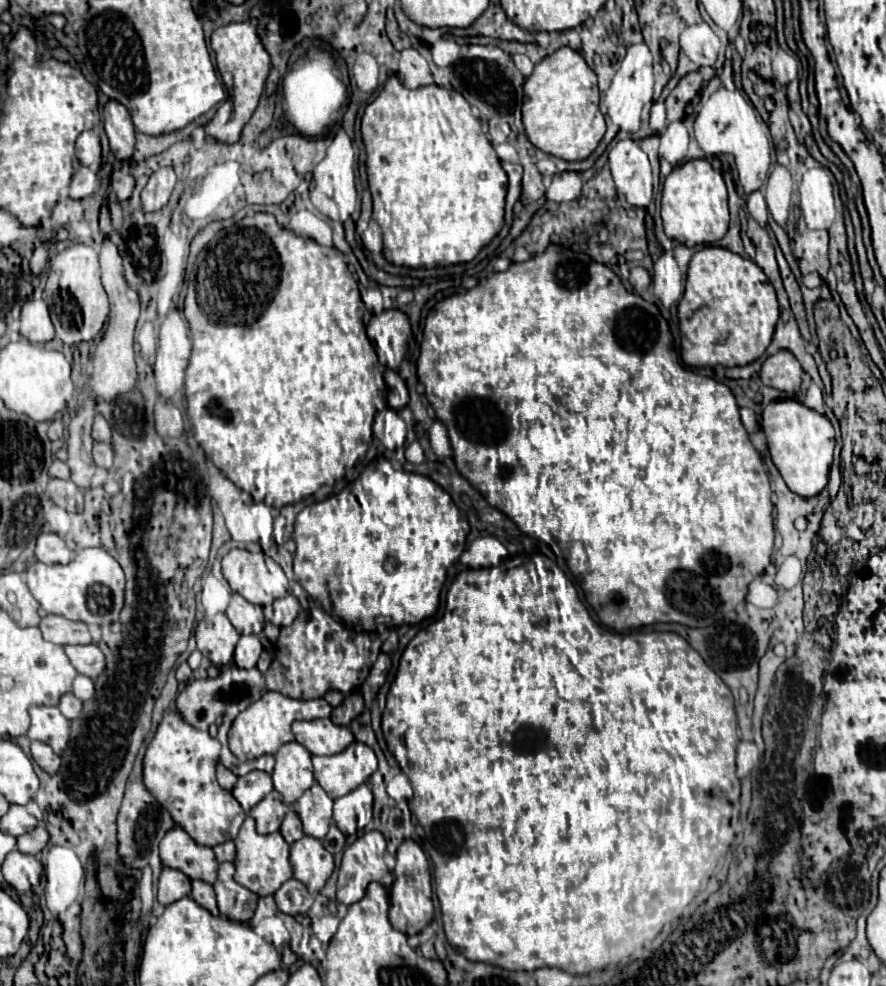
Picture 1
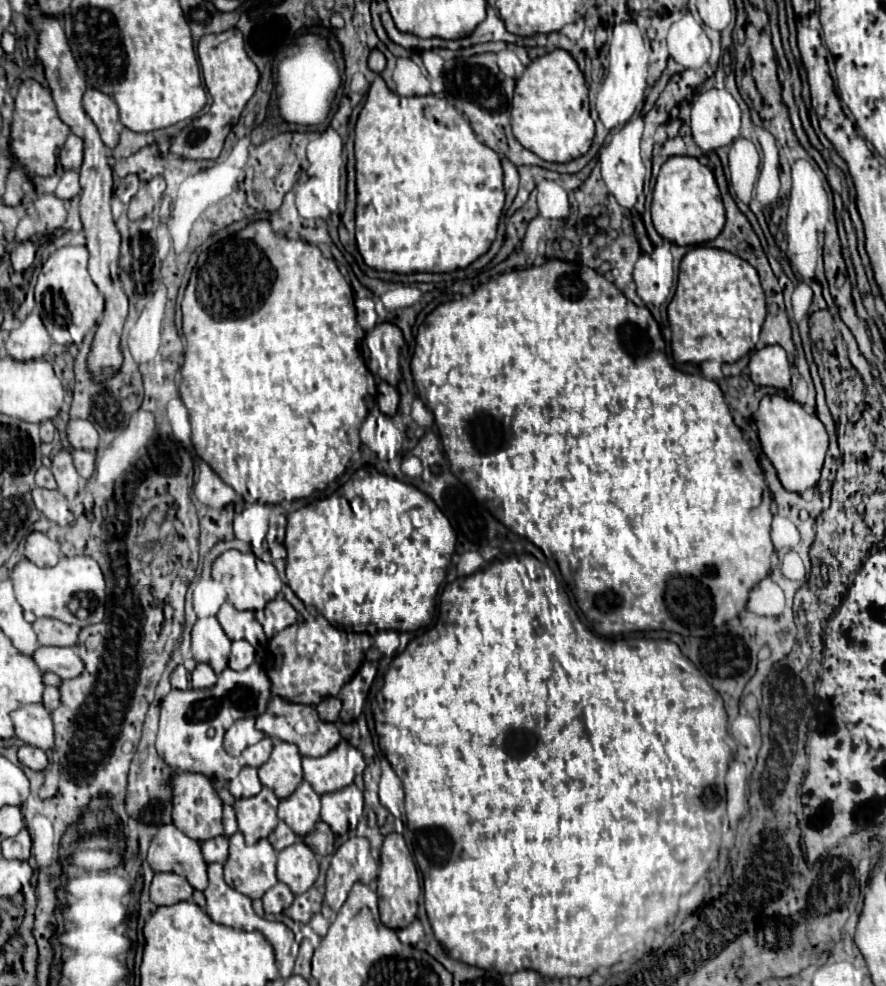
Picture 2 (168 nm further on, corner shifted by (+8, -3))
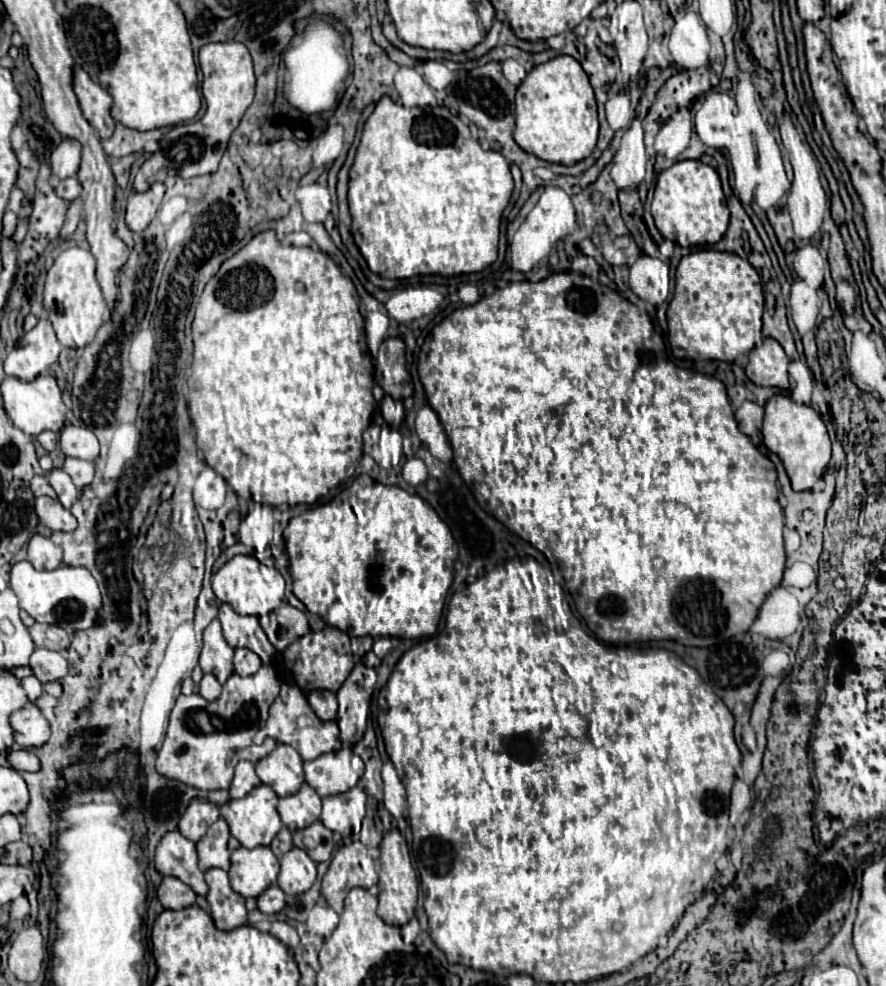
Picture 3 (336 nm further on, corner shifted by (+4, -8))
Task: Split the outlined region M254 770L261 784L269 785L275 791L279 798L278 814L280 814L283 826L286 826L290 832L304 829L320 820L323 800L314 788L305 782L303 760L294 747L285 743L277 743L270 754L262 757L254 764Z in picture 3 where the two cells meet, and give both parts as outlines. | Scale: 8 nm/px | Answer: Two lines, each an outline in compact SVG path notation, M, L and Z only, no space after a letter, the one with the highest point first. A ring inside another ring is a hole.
M277 743L274 750L254 764L261 784L275 791L278 798L293 795L305 783L303 760L294 747Z
M307 782L293 795L279 798L277 806L283 826L290 832L304 829L320 820L322 809L322 798Z

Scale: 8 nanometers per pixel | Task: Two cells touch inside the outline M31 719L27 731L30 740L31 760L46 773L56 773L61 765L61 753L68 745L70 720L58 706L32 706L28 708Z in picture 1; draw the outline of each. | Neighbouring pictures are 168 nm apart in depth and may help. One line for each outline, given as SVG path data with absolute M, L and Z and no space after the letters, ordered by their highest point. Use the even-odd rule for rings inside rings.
M32 706L28 708L31 719L28 739L50 745L61 756L68 745L70 720L64 717L58 706Z
M31 741L29 756L41 770L49 774L56 773L61 765L61 756L58 756L50 745L41 741Z

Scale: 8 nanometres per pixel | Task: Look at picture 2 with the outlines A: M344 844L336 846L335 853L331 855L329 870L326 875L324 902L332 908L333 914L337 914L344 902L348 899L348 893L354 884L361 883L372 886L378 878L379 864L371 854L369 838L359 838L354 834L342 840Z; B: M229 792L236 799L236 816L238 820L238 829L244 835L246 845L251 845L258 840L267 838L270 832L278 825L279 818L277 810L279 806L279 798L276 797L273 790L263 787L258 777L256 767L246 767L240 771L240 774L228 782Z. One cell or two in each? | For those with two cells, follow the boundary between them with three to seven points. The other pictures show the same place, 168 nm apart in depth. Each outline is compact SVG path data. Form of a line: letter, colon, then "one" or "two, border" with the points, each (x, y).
A: one
B: two, border (263, 787), (250, 797), (237, 799)

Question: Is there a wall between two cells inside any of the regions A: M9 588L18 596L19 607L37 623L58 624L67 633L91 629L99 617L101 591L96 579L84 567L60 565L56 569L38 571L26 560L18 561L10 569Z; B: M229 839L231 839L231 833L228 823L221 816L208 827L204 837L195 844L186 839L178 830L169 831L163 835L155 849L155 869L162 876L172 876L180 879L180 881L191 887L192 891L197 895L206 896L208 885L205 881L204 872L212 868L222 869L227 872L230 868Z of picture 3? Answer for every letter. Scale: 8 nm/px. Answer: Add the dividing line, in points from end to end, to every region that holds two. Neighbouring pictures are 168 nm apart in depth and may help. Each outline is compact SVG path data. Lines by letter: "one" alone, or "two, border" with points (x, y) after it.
A: one
B: two, border (195, 843), (197, 864), (203, 872)

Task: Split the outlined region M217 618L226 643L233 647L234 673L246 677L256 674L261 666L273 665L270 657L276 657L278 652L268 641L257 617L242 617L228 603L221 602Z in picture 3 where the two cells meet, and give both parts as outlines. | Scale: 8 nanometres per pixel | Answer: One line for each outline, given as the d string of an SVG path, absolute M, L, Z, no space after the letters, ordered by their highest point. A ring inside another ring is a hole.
M221 602L217 618L220 620L223 637L226 643L233 647L233 650L237 648L250 649L260 657L263 666L273 665L270 657L272 655L276 657L278 652L268 641L268 637L260 626L257 617L242 617L228 603Z
M237 648L233 652L234 673L242 677L256 674L263 666L260 657L254 651L250 651L250 649Z

